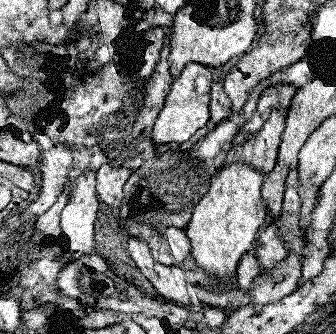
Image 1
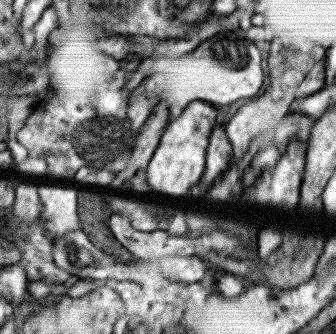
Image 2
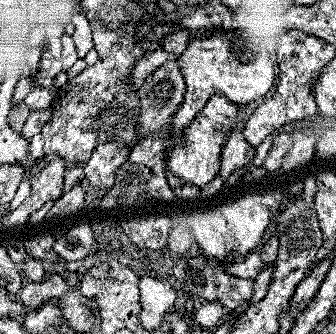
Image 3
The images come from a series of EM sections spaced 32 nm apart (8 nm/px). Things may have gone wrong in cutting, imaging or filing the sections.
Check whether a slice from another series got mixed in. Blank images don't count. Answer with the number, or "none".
none

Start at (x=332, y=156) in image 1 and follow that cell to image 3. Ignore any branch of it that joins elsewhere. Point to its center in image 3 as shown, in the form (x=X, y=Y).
(x=329, y=202)

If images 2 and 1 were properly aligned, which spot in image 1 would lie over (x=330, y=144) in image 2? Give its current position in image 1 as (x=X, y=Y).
(x=309, y=112)

